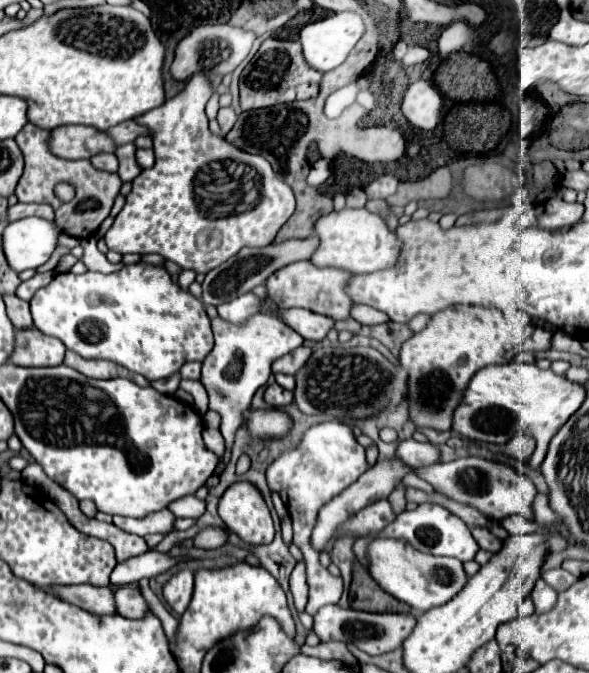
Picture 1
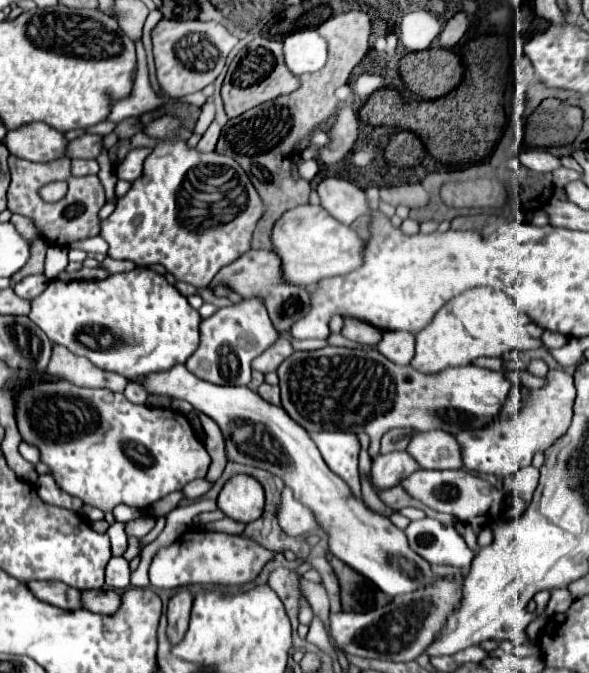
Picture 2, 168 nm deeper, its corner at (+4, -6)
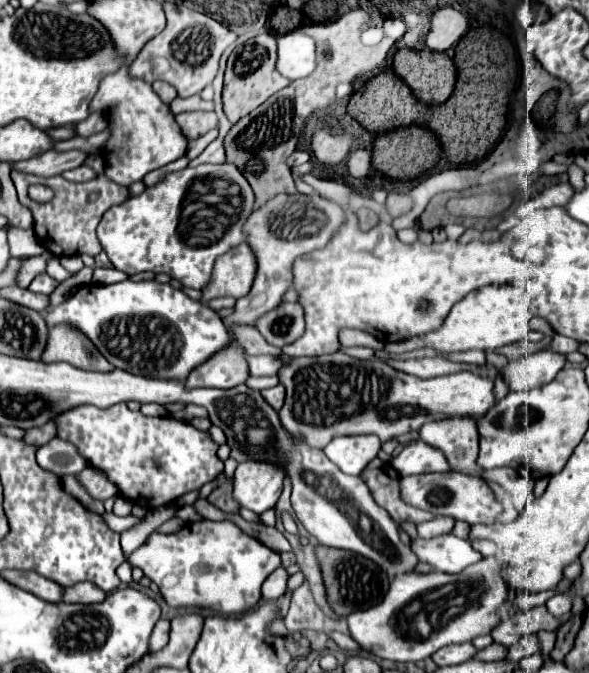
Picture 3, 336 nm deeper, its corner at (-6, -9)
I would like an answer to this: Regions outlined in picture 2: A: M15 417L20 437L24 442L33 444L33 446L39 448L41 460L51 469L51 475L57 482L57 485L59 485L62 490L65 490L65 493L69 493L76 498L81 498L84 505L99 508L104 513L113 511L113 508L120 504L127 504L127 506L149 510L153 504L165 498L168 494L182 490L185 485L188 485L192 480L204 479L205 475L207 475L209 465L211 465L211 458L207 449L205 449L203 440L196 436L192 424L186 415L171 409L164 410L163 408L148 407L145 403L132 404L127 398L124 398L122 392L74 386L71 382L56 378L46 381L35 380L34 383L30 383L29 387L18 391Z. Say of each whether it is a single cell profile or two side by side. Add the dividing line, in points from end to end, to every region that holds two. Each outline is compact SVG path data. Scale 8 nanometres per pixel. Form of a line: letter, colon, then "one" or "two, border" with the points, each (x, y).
A: one

